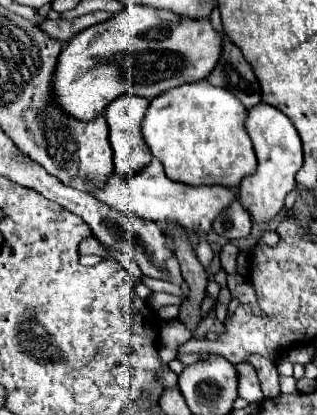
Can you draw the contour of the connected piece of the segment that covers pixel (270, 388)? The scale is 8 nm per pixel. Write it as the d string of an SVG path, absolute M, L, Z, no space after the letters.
M256 354L248 356L246 361L256 368L264 397L271 399L279 395L279 375L273 361Z

